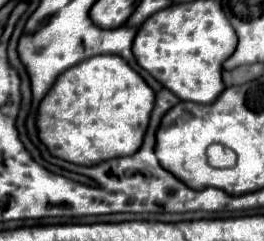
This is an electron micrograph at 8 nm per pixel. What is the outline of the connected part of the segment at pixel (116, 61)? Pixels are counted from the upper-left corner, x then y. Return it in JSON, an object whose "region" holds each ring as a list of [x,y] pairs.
{"region":[[[93,56],[69,68],[45,94],[37,110],[37,134],[47,150],[61,160],[93,166],[139,150],[149,124],[155,94],[145,80],[119,56]]]}

